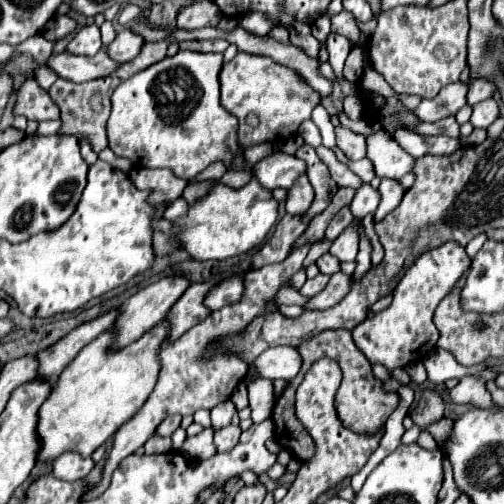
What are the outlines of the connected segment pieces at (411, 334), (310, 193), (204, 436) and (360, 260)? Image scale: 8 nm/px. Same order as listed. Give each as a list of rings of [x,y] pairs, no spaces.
[[[446,242],[430,252],[424,252],[402,276],[396,286],[392,304],[374,314],[372,320],[366,318],[362,324],[352,328],[354,344],[362,350],[370,364],[382,364],[388,370],[404,368],[412,360],[421,360],[426,352],[436,346],[438,330],[432,324],[432,316],[440,300],[454,290],[454,284],[470,268],[470,256],[460,244]]]
[[[300,176],[296,184],[288,190],[286,210],[288,214],[302,214],[310,208],[312,200],[314,200],[314,188],[306,176]]]
[[[204,428],[198,436],[192,436],[192,438],[186,438],[184,446],[180,448],[182,454],[190,456],[190,458],[198,458],[198,460],[206,460],[210,456],[216,454],[216,448],[214,448],[214,440],[212,440],[212,428]]]
[[[363,226],[359,228],[360,242],[358,256],[356,256],[356,272],[354,276],[364,276],[370,268],[372,268],[372,262],[370,262],[370,242],[365,236]]]

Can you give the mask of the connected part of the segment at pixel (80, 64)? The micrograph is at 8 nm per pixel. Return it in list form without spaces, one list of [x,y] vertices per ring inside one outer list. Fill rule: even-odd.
[[[106,44],[96,56],[74,56],[68,52],[50,56],[48,66],[56,70],[58,76],[68,78],[72,82],[88,82],[102,76],[110,76],[110,72],[116,72],[120,68],[120,64],[110,58]]]

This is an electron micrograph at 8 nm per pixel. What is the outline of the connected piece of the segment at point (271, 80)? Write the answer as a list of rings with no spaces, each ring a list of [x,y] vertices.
[[[238,52],[232,62],[226,62],[220,72],[222,106],[238,119],[240,150],[233,160],[232,169],[244,164],[244,150],[262,142],[286,140],[296,134],[298,126],[310,118],[314,106],[320,102],[318,92],[302,84],[294,70],[270,60],[268,56],[250,56]]]

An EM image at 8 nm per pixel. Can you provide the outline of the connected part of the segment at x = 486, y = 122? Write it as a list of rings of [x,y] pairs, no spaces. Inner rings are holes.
[[[488,98],[488,100],[474,104],[470,122],[474,128],[488,128],[498,116],[500,116],[500,104],[494,98]]]

